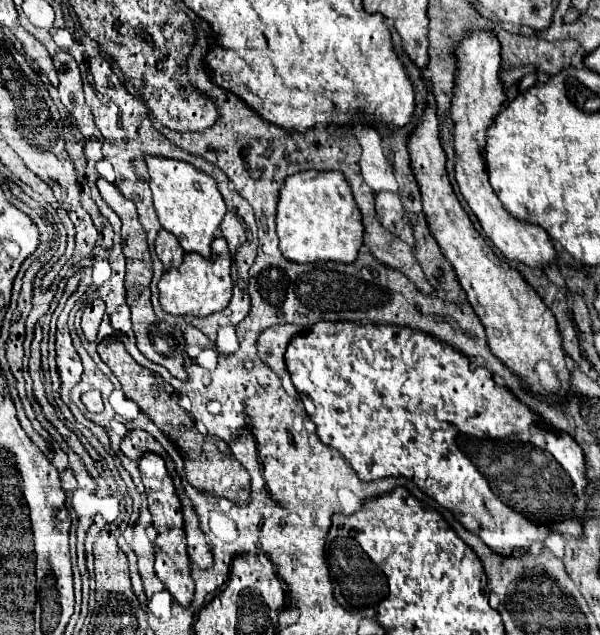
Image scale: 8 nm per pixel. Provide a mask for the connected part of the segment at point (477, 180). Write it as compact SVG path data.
M472 31L468 39L458 43L458 73L456 87L452 99L452 119L456 123L454 147L456 147L456 181L460 193L468 201L470 209L478 217L488 239L498 247L506 261L516 261L528 267L542 267L542 271L556 263L556 249L542 227L520 223L504 211L500 199L488 181L488 171L484 163L484 147L486 147L486 131L490 129L490 121L496 119L502 103L506 101L502 81L498 77L500 71L500 43L488 31Z

